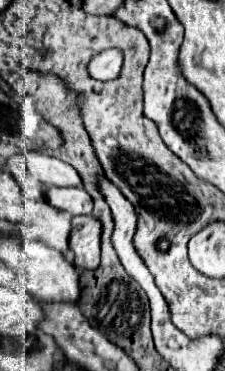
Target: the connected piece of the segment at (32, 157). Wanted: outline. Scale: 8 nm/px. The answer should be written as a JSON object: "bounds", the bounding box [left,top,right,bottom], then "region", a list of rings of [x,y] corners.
{"bounds":[25,151,83,187],"region":[[[27,151],[25,157],[27,157],[29,173],[45,185],[57,185],[57,187],[83,185],[77,171],[69,163],[57,157],[51,157],[47,153],[37,153],[37,151]]]}

